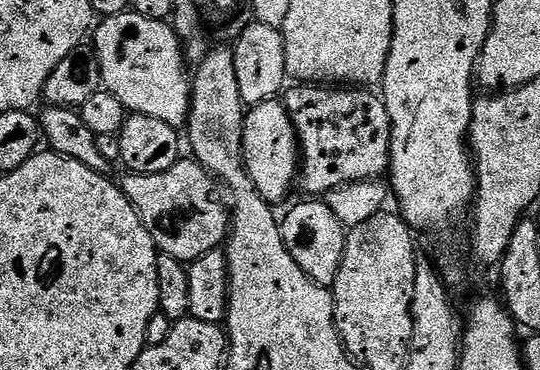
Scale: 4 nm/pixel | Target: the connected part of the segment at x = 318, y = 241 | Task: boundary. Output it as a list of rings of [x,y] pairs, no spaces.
[[[302,199],[299,205],[294,205],[286,213],[286,218],[281,218],[282,238],[284,247],[300,263],[300,271],[308,275],[318,285],[333,286],[336,275],[340,271],[340,263],[344,259],[344,247],[346,246],[345,225],[332,215],[332,207],[322,199]]]

